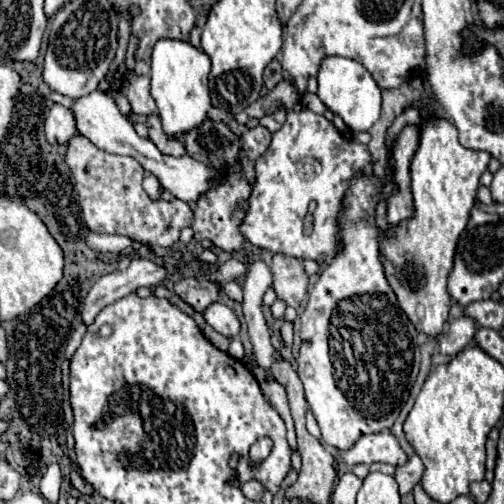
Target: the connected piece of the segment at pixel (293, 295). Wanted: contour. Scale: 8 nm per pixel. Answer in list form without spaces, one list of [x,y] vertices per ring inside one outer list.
[[[274,254],[270,272],[274,276],[274,290],[278,298],[286,300],[288,306],[300,306],[308,290],[308,276],[302,262],[292,256]]]

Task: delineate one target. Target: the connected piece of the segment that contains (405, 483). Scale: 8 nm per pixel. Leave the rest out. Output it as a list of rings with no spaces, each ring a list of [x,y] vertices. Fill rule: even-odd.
[[[416,454],[408,456],[406,464],[396,466],[394,480],[398,482],[398,488],[400,488],[400,494],[402,494],[402,496],[412,492],[414,484],[416,484],[416,482],[420,482],[422,472],[424,472],[424,464],[422,464],[422,460],[420,460]]]

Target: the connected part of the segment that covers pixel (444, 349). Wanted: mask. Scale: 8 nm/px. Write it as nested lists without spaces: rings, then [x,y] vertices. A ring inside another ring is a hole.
[[[458,318],[448,324],[448,332],[438,338],[440,354],[458,354],[464,350],[466,344],[472,342],[472,336],[476,332],[476,324],[472,318]]]

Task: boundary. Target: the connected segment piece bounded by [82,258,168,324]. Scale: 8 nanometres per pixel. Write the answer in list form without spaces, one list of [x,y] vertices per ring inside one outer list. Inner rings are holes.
[[[134,258],[126,270],[106,274],[100,280],[96,280],[88,296],[84,298],[82,320],[86,324],[92,324],[96,314],[104,306],[124,298],[130,292],[136,292],[140,286],[148,286],[148,288],[160,286],[166,274],[168,274],[168,268],[146,258]]]

